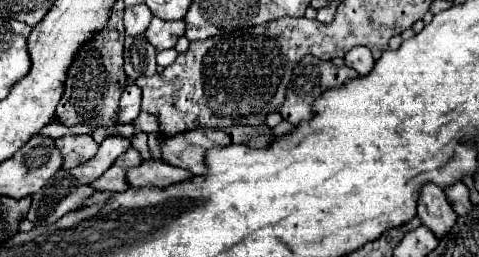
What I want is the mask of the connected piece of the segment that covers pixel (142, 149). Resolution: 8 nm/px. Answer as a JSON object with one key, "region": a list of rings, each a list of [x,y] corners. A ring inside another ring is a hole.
{"region":[[[135,130],[131,145],[135,147],[140,153],[143,160],[151,160],[150,149],[147,144],[148,135],[144,132]]]}

